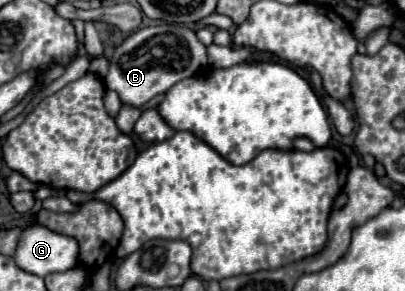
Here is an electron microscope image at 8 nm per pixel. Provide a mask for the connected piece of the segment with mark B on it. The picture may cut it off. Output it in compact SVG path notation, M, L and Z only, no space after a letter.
M158 23L134 31L134 35L116 47L110 59L110 71L104 77L104 85L116 91L124 105L142 107L156 95L166 93L178 81L200 73L206 65L206 47L198 41L190 27Z

